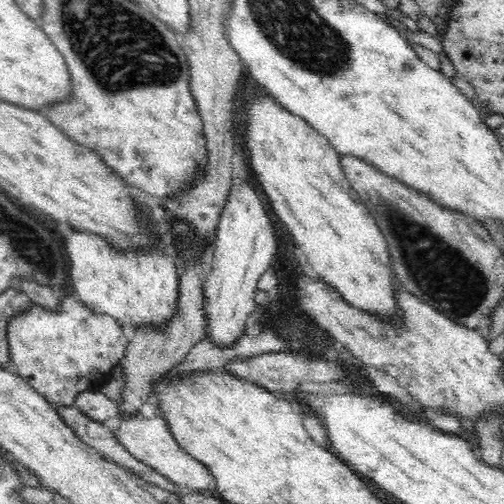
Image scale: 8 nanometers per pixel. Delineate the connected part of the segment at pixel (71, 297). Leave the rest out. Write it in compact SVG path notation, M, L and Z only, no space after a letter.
M71 287L59 289L59 309L44 309L31 302L27 311L14 313L7 320L7 341L9 342L10 364L18 375L46 400L54 405L74 405L76 396L85 390L97 390L106 382L118 362L125 356L129 345L122 326L110 315L91 311L71 291Z

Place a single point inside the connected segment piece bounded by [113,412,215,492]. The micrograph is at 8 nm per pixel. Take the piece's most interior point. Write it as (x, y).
(149, 440)

